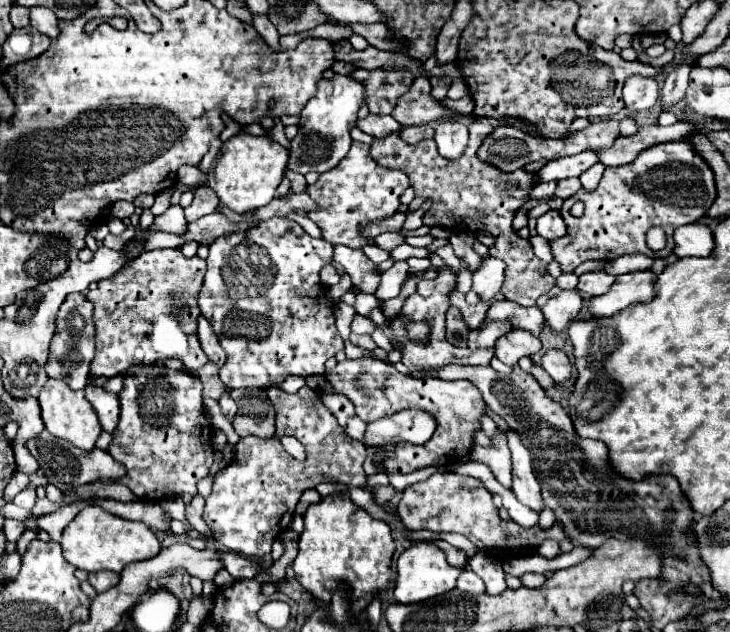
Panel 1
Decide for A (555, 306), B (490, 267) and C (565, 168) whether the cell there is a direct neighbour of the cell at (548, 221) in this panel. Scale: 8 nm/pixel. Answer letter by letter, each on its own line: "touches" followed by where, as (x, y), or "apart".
A: apart
B: apart
C: apart

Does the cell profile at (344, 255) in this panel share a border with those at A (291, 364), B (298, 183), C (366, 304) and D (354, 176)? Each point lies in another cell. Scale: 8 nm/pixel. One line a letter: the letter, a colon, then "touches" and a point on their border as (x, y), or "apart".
A: touches (333, 253)
B: apart
C: touches (366, 292)
D: touches (348, 246)

